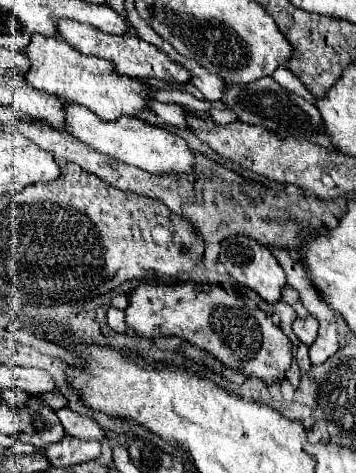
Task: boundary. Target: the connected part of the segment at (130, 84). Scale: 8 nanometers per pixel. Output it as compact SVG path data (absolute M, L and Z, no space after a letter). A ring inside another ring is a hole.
M34 35L32 43L26 47L26 55L30 59L30 71L26 73L26 79L32 87L64 97L66 101L76 101L78 105L88 107L106 121L116 121L122 115L134 117L140 111L150 109L154 93L152 87L148 87L140 79L116 73L110 61L84 55L74 47L70 47L66 41L58 41L56 37Z

